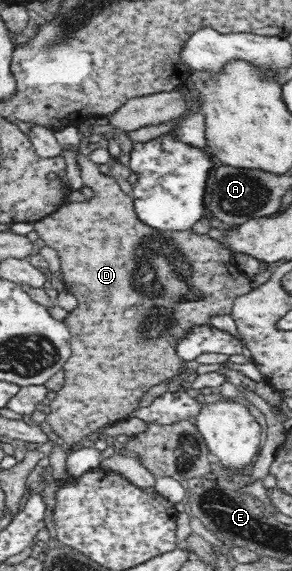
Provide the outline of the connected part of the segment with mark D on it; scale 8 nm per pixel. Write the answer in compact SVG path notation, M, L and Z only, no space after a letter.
M78 153L76 155L75 165L78 167L82 179L81 185L95 190L95 197L90 200L86 199L84 202L71 202L63 205L55 213L51 213L51 215L39 221L32 222L34 231L37 233L38 242L42 242L44 246L58 251L61 262L60 268L64 274L64 287L78 299L77 308L68 313L65 319L65 324L71 334L71 355L63 364L65 369L64 384L62 388L55 392L55 397L45 407L47 411L45 425L65 448L73 447L81 440L83 435L89 435L89 433L103 427L103 425L107 425L107 423L127 418L128 413L132 409L139 407L139 399L151 385L171 379L171 377L175 377L181 371L181 363L184 363L184 361L175 353L175 342L179 339L179 336L182 336L184 331L192 325L210 324L211 314L229 314L235 299L253 289L249 284L249 278L243 279L243 287L241 287L239 279L223 279L223 277L229 275L227 273L229 259L234 258L232 251L226 245L208 237L208 235L196 235L196 233L191 231L191 228L187 231L157 231L152 229L152 227L141 223L137 219L131 195L125 195L113 177L101 174L97 170L97 164L93 163L85 154Z

